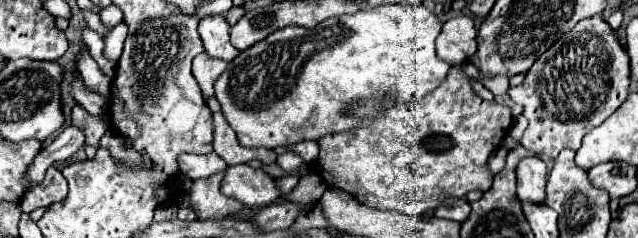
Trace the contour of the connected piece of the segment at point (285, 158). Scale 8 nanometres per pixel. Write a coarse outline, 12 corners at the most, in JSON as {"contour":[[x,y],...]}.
{"contour":[[295,153],[277,157],[287,173],[295,173],[303,165],[303,159]]}

